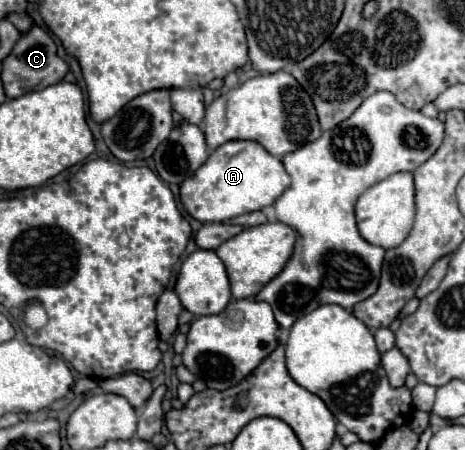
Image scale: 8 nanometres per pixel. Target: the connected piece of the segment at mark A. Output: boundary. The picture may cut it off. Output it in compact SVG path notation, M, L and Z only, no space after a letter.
M225 142L213 150L207 162L179 186L179 198L189 216L199 222L227 222L235 216L271 206L291 184L279 158L271 156L261 144Z

